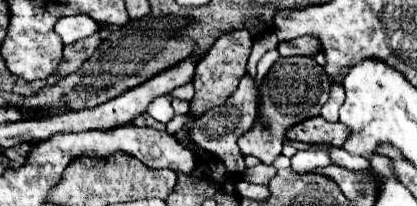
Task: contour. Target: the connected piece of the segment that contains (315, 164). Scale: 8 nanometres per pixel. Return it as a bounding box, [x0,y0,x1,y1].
[292,151,330,173]

